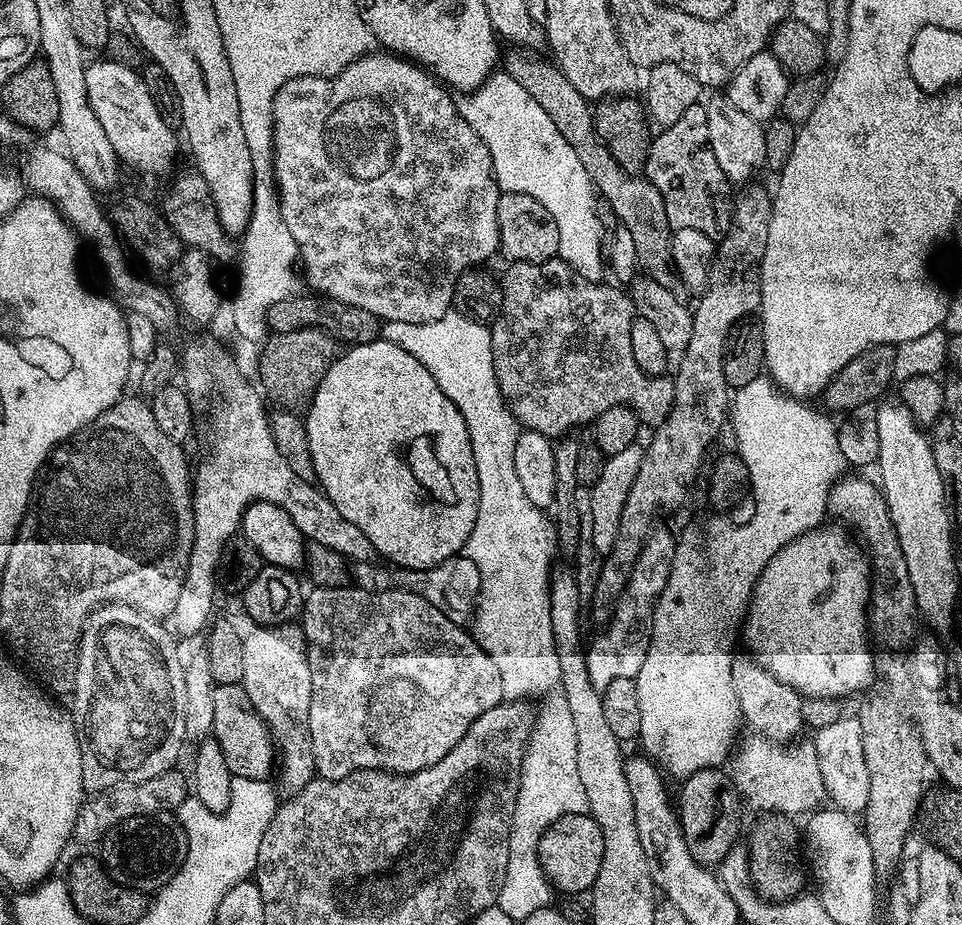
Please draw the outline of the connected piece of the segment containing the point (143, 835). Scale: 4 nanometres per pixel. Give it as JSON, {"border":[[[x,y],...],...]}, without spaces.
{"border":[[[159,812],[156,816],[126,818],[120,825],[104,835],[103,841],[98,848],[99,859],[107,868],[109,876],[117,884],[125,884],[127,888],[133,888],[145,894],[155,894],[164,888],[166,882],[170,882],[170,878],[174,878],[174,874],[180,872],[182,862],[186,862],[187,853],[188,839],[186,838],[186,830],[182,830],[180,821],[176,819],[175,815],[166,812]]]}

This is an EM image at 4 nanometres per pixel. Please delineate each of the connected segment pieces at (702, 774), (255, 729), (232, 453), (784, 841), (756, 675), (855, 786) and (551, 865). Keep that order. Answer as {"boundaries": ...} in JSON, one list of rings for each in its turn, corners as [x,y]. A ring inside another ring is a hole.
{"boundaries":[[[[723,767],[703,768],[694,774],[683,777],[678,800],[678,819],[686,846],[703,868],[715,869],[726,854],[741,839],[740,808],[742,797],[740,789],[732,781],[731,775]]],[[[218,684],[214,689],[214,722],[211,735],[226,758],[233,776],[251,780],[268,780],[278,764],[278,753],[264,719],[254,710],[254,702],[246,694],[243,684]]],[[[204,340],[189,346],[188,361],[182,364],[182,384],[193,401],[208,400],[216,392],[216,433],[212,436],[212,453],[200,476],[198,472],[190,502],[196,515],[192,557],[182,594],[178,594],[178,606],[174,606],[171,614],[171,619],[176,620],[175,631],[184,636],[196,636],[200,631],[201,635],[209,627],[214,616],[212,603],[216,600],[222,549],[241,531],[244,511],[254,502],[265,500],[286,510],[305,541],[330,546],[330,550],[339,552],[349,561],[368,562],[374,556],[370,538],[366,538],[354,522],[346,522],[346,518],[336,512],[334,502],[330,502],[315,483],[298,478],[298,474],[286,466],[286,458],[282,458],[274,442],[270,412],[264,409],[266,400],[261,389],[244,380],[234,361],[220,360],[212,364],[215,356],[215,342]]],[[[764,814],[752,828],[752,837],[746,840],[749,877],[762,899],[767,901],[792,900],[805,891],[802,859],[802,832],[797,821],[779,814]]],[[[737,655],[732,661],[732,677],[734,678],[734,694],[738,694],[740,715],[745,725],[753,733],[765,736],[777,742],[792,742],[801,735],[804,728],[802,718],[802,697],[786,682],[778,682],[774,674],[770,674],[752,659],[751,655]]],[[[845,714],[838,718],[838,722],[815,729],[814,743],[827,799],[844,812],[863,813],[866,798],[870,798],[870,774],[866,774],[866,754],[862,754],[859,719],[855,715]]],[[[590,814],[583,816],[561,816],[550,825],[542,834],[539,842],[539,858],[543,872],[551,881],[553,887],[560,893],[580,894],[587,893],[598,874],[598,866],[602,866],[602,830],[598,830],[598,822]]]]}

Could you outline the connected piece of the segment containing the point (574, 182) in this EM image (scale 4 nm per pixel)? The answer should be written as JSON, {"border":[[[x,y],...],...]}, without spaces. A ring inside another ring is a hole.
{"border":[[[503,70],[493,72],[481,88],[467,93],[458,107],[465,122],[482,142],[486,142],[492,159],[492,174],[500,191],[538,198],[538,202],[550,210],[550,218],[558,222],[559,259],[565,260],[582,278],[603,281],[606,252],[603,247],[600,249],[602,229],[600,212],[596,208],[598,196],[578,154],[574,154],[566,138],[558,134],[558,126],[550,122],[546,110]]]}

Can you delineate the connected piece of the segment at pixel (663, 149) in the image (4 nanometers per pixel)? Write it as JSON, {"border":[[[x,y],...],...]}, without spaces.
{"border":[[[703,103],[690,106],[678,122],[653,135],[643,175],[662,194],[666,218],[673,230],[702,230],[702,234],[713,238],[726,234],[732,221],[734,192],[722,174],[718,158],[714,158],[714,150],[708,145],[708,109]]]}

